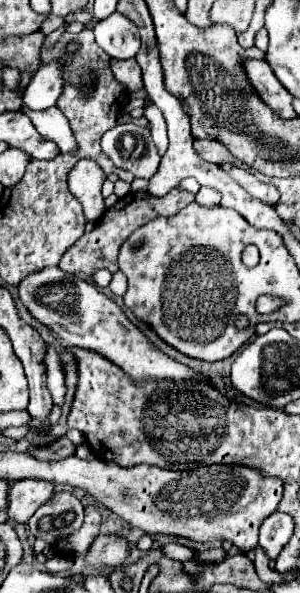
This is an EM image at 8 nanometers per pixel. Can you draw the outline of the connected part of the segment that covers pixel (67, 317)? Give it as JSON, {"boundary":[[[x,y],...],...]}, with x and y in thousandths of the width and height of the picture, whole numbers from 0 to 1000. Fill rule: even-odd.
{"boundary":[[[190,449],[123,455],[97,462],[63,479],[63,503],[103,533],[170,553],[183,567],[197,567],[217,580],[317,590],[350,604],[370,604],[377,614],[410,621],[443,641],[530,641],[530,637],[643,637],[650,627],[623,617],[570,607],[503,577],[490,577],[483,563],[450,553],[397,516],[337,496],[323,482],[290,472],[257,469],[250,462],[223,462]]]}

